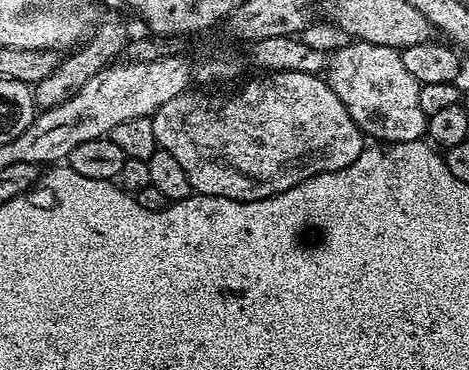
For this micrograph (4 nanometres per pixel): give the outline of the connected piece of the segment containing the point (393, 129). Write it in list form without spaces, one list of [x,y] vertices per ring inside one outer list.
[[[357,41],[349,42],[345,46],[337,49],[329,56],[327,62],[326,80],[331,89],[333,89],[333,91],[336,93],[338,97],[340,97],[340,101],[344,103],[345,107],[349,111],[349,115],[352,117],[354,121],[356,121],[358,127],[361,128],[361,130],[363,131],[363,134],[366,134],[369,138],[370,136],[372,136],[376,138],[373,140],[391,144],[391,143],[407,143],[408,141],[422,139],[426,135],[426,120],[428,117],[423,113],[423,110],[420,108],[420,103],[419,103],[420,84],[417,83],[414,77],[412,77],[412,73],[408,72],[408,69],[404,67],[402,54],[397,48],[390,46],[372,45],[371,43],[366,43],[366,42],[357,42]]]

